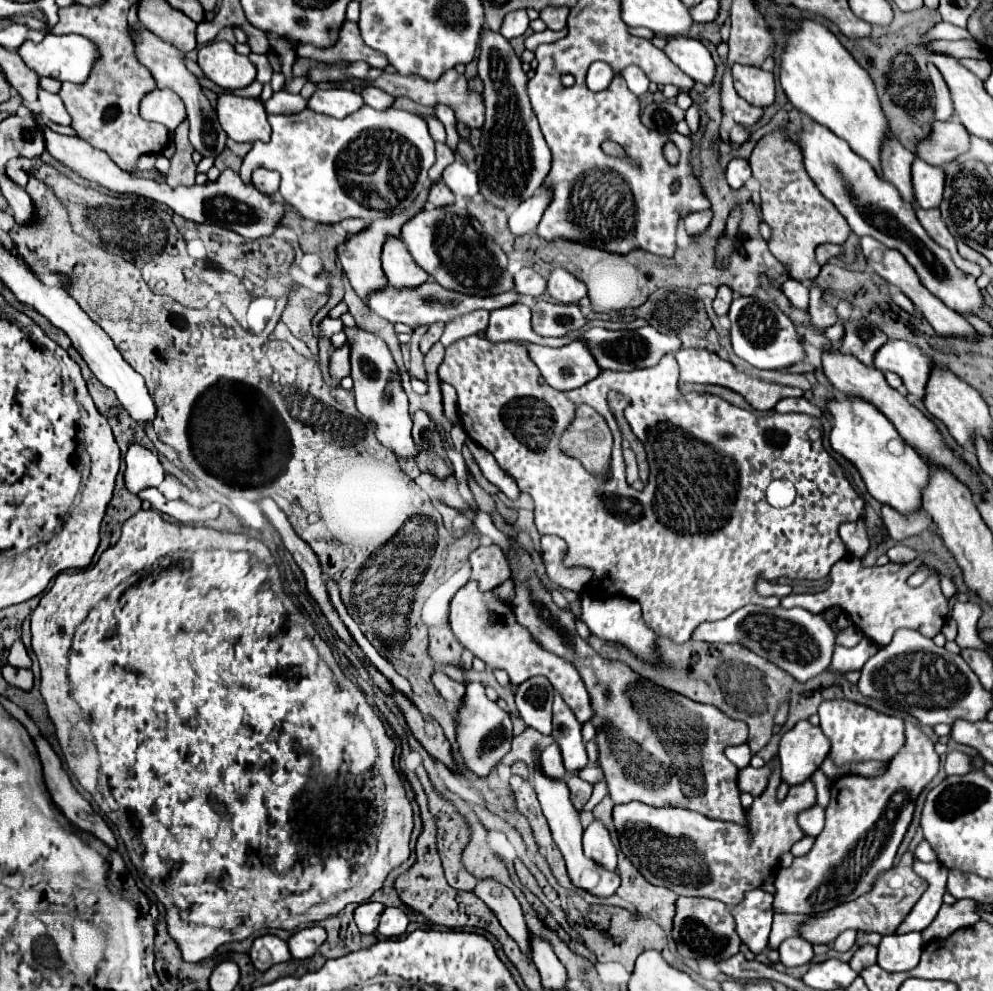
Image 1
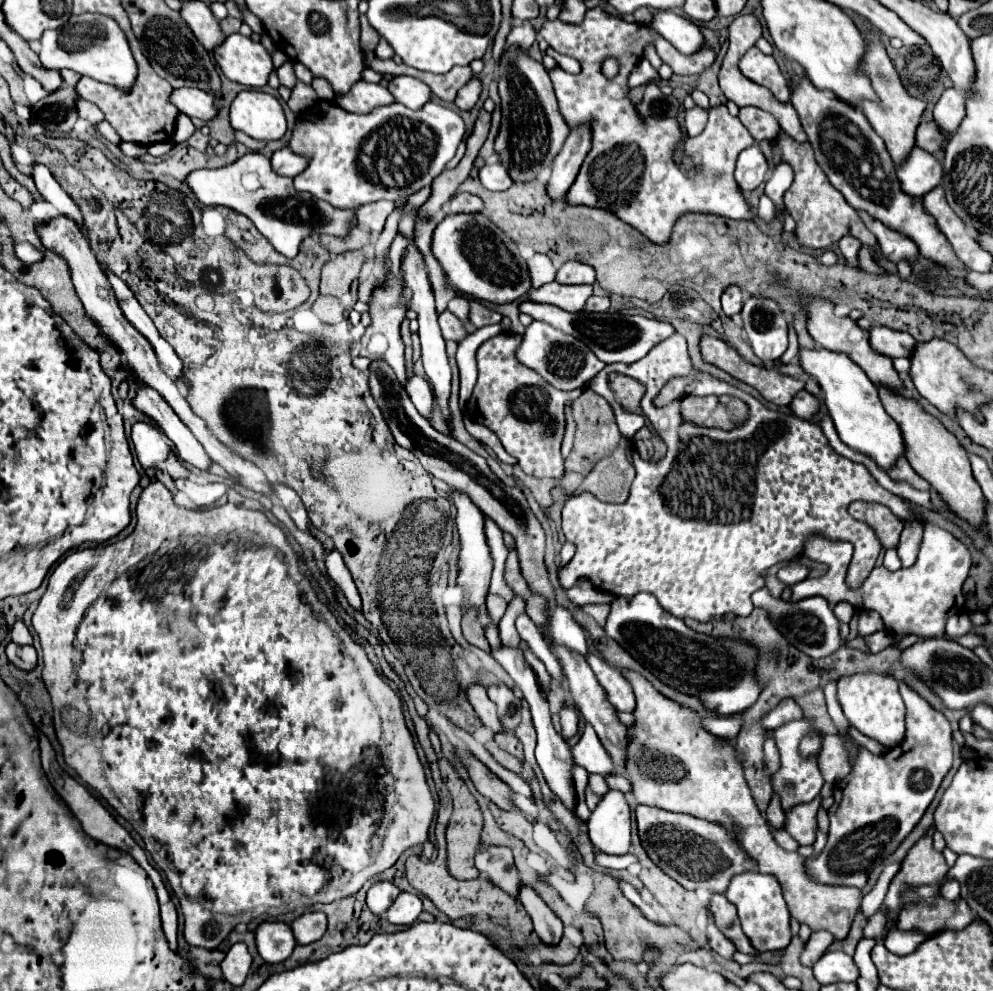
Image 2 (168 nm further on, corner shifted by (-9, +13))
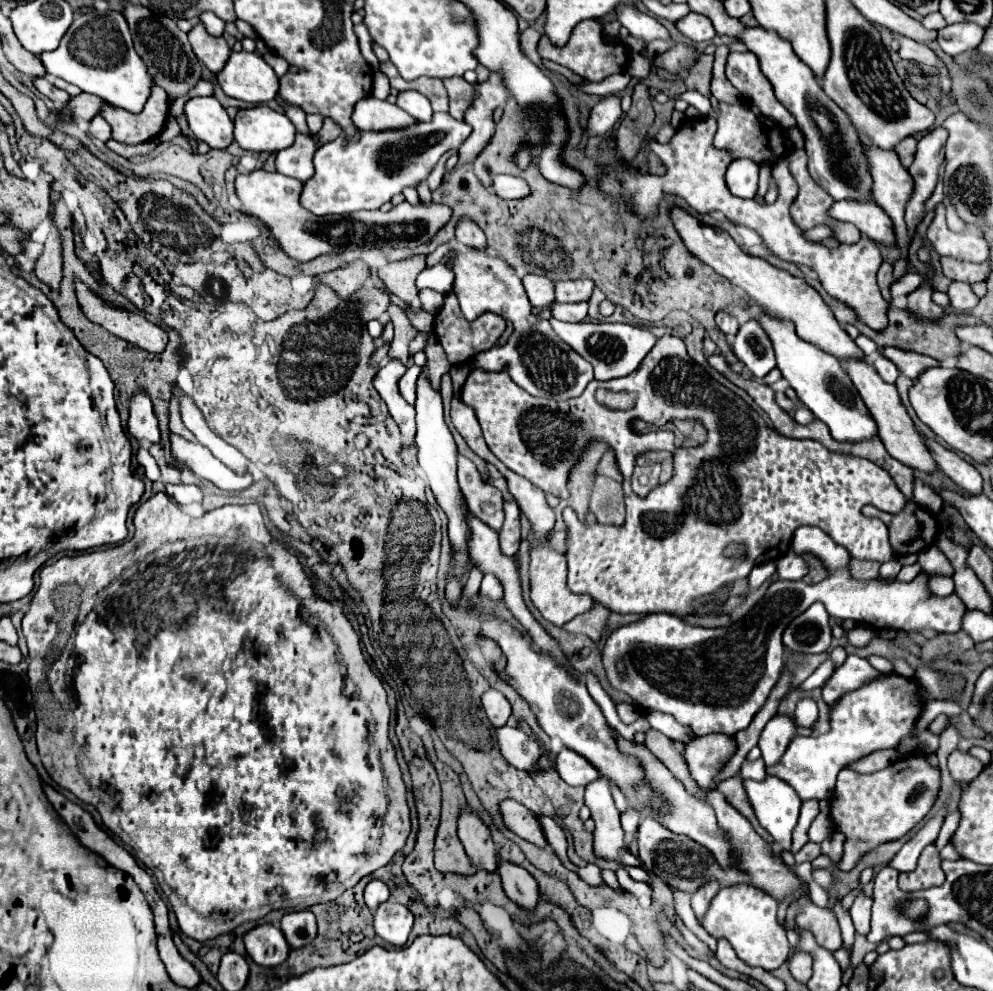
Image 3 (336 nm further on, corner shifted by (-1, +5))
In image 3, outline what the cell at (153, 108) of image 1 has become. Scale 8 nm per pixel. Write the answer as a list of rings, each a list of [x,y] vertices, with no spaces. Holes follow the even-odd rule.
[[[196,96],[196,98],[190,98],[186,104],[184,104],[184,114],[186,114],[186,120],[190,124],[190,130],[194,132],[196,140],[202,140],[206,142],[210,148],[226,148],[234,136],[232,136],[232,120],[228,118],[226,110],[220,106],[220,102],[214,98],[214,96]]]

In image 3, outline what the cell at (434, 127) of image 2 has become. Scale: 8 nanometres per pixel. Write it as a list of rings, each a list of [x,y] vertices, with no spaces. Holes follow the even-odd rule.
[[[436,112],[430,122],[416,122],[408,128],[392,128],[384,132],[358,132],[356,138],[340,134],[336,140],[316,150],[316,174],[304,182],[300,204],[316,216],[348,214],[356,210],[376,210],[404,188],[416,188],[434,170],[438,160],[470,136],[466,122],[454,120],[450,114]]]

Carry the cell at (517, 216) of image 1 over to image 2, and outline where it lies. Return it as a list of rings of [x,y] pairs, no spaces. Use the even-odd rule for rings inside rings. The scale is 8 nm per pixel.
[[[590,124],[572,126],[570,134],[558,152],[554,160],[554,170],[548,182],[548,194],[552,194],[556,200],[568,192],[568,188],[574,184],[578,170],[588,156],[592,148],[592,128]]]

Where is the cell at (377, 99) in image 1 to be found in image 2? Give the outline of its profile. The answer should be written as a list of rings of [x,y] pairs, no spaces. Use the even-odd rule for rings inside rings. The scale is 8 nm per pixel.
[[[396,76],[394,80],[390,80],[388,90],[400,104],[412,110],[420,110],[432,98],[432,90],[422,80],[410,76]]]

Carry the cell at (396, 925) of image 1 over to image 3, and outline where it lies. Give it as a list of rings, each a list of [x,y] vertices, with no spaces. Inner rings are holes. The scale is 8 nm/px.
[[[394,900],[380,904],[378,910],[374,912],[376,934],[394,946],[406,944],[408,934],[412,930],[412,922],[414,922],[412,912]]]

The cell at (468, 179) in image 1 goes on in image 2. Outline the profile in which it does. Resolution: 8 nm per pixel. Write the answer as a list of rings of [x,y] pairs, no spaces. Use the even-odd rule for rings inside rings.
[[[488,162],[480,168],[480,182],[482,186],[486,186],[488,190],[506,190],[514,184],[514,180],[510,178],[510,172],[506,166],[502,166],[500,162]]]

